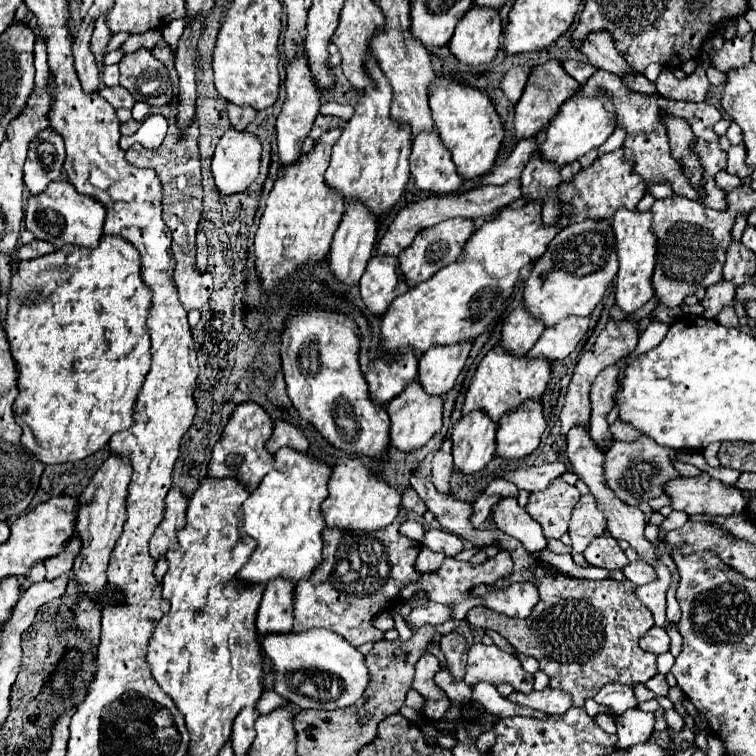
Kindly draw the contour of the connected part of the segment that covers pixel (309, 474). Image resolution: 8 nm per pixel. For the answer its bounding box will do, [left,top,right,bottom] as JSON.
[238,448,332,586]

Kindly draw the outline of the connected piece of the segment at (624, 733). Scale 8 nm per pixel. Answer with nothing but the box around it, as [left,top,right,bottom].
[616,708,654,750]

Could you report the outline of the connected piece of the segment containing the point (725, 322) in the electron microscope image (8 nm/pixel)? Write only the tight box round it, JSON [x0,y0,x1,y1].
[716,306,740,328]

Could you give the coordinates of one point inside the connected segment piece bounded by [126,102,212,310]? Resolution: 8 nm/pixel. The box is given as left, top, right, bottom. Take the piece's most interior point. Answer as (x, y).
(176, 162)

